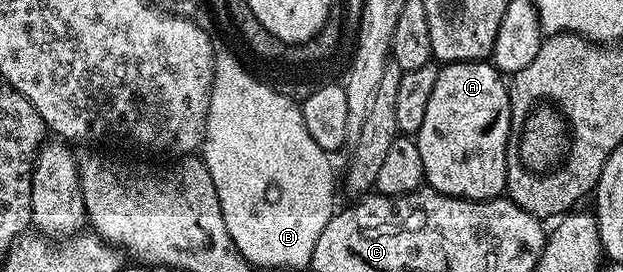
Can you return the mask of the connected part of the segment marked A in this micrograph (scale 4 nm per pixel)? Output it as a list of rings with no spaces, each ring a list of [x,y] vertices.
[[[490,61],[477,63],[447,63],[439,70],[436,86],[432,89],[432,97],[428,101],[428,110],[424,113],[424,125],[420,125],[416,142],[420,149],[420,161],[424,165],[425,186],[441,195],[451,195],[457,199],[496,199],[506,190],[506,146],[510,136],[510,88],[501,71]]]

